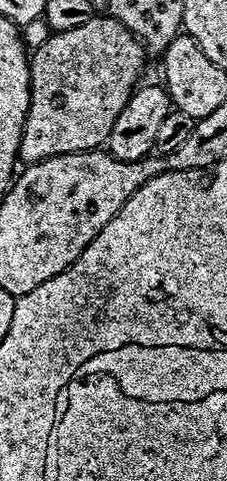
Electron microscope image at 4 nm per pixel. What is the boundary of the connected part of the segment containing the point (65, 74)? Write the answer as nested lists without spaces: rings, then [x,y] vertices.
[[[93,16],[86,20],[86,24],[78,24],[78,28],[52,33],[50,40],[46,40],[42,48],[33,50],[30,54],[32,99],[24,121],[19,161],[31,164],[50,156],[103,147],[107,143],[110,128],[114,128],[122,108],[126,108],[133,90],[141,81],[144,58],[146,59],[144,43],[135,38],[121,22],[107,16]]]

